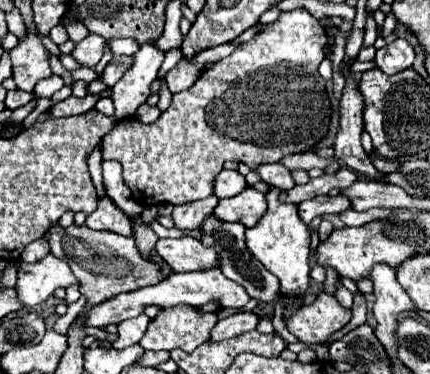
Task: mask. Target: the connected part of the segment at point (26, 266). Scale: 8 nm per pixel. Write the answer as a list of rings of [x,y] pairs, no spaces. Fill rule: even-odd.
[[[46,255],[44,259],[36,263],[16,261],[18,265],[18,281],[16,281],[16,293],[18,301],[24,307],[34,307],[42,301],[46,301],[58,287],[76,285],[76,277],[70,273],[68,263],[60,261],[54,255]]]

